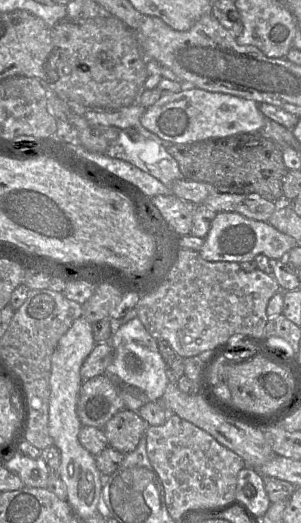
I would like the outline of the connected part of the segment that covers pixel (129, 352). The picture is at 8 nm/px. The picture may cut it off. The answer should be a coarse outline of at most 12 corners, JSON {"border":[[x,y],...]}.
{"border":[[138,317],[111,336],[105,370],[160,401],[169,383],[157,340]]}

